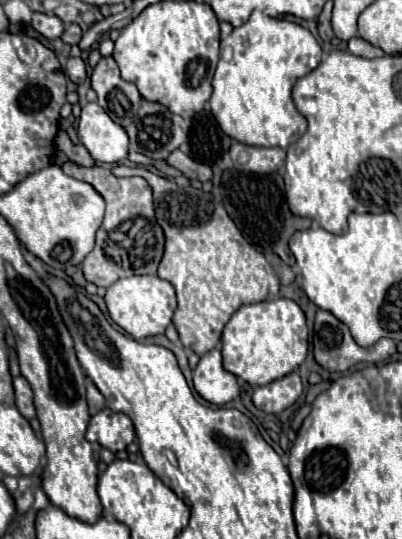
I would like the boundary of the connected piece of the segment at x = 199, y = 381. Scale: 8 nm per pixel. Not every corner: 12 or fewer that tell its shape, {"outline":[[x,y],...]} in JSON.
{"outline":[[220,348],[194,370],[194,388],[224,406],[240,394],[238,378],[222,368]]}

